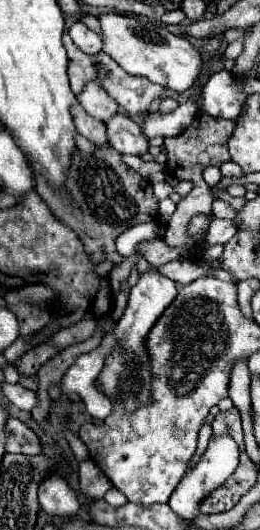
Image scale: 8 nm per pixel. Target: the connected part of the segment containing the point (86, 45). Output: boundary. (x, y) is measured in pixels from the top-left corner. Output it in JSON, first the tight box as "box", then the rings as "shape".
{"box":[68,22,102,54],"shape":[[[74,22],[68,34],[74,40],[74,44],[86,54],[98,54],[102,50],[102,38],[96,32],[88,30],[82,22]]]}

